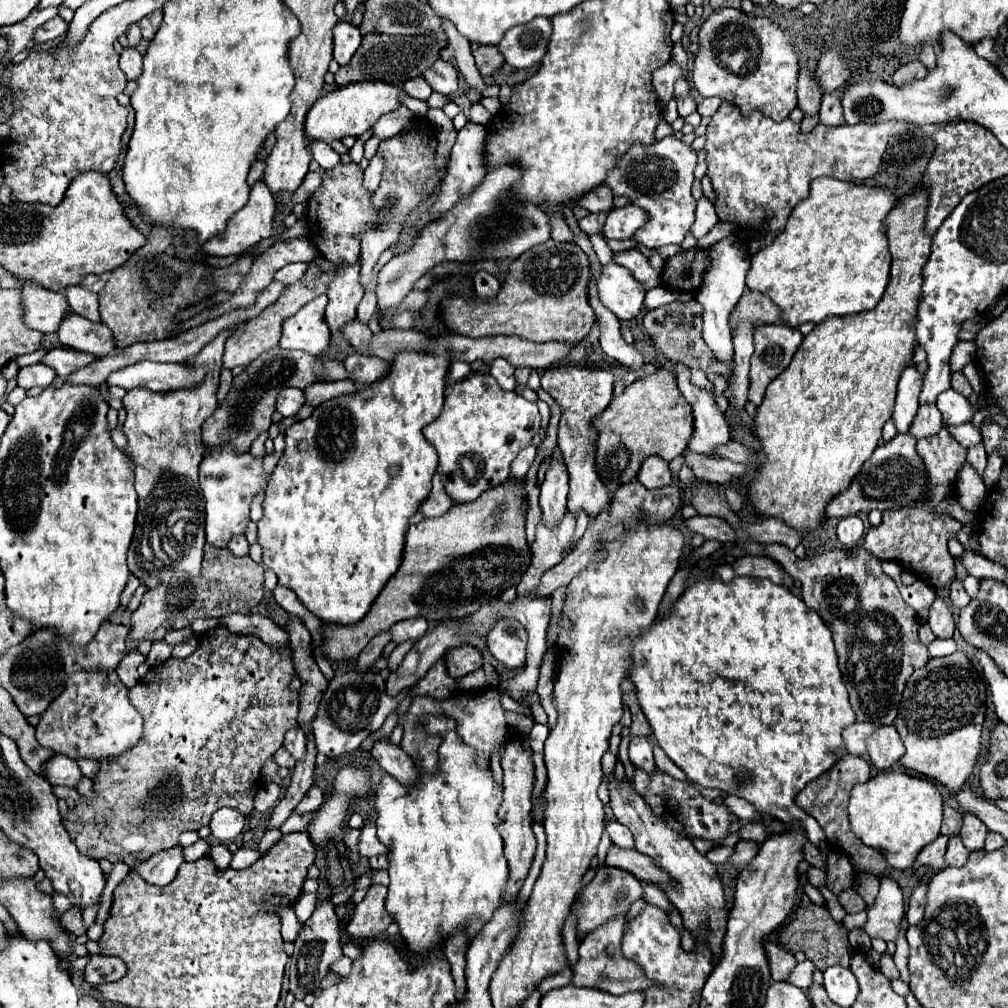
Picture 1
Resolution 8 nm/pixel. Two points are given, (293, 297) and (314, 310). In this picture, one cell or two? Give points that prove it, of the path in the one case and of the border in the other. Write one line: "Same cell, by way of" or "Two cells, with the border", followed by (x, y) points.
Two cells, with the border (279, 346), (282, 324), (290, 316), (297, 314), (300, 308), (303, 308), (318, 294), (326, 293)

